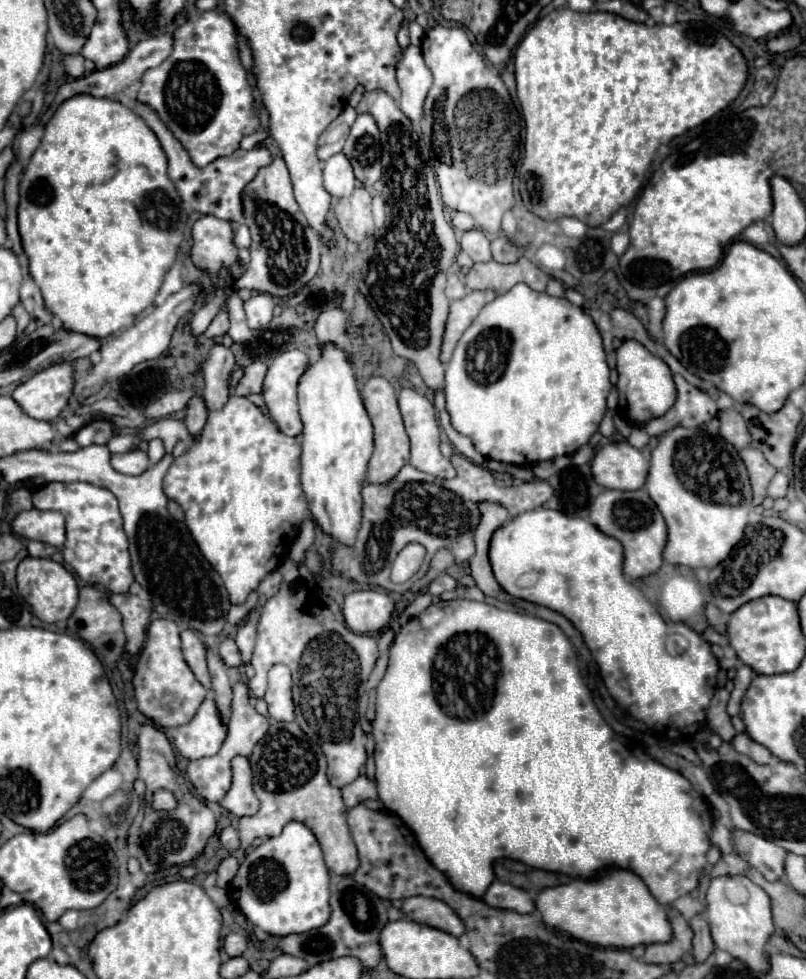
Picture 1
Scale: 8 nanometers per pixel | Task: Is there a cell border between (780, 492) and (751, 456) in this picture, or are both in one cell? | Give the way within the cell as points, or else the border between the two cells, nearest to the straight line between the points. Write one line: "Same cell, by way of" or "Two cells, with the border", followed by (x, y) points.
Two cells, with the border (767, 497), (768, 486), (770, 485), (772, 478), (774, 478), (774, 476), (777, 474), (777, 471)

